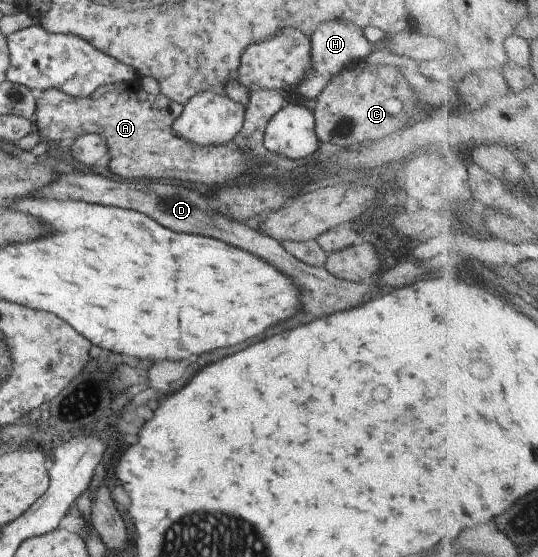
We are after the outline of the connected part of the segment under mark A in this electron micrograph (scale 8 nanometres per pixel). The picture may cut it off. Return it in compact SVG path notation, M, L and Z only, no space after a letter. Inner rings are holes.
M130 79L129 81L125 82L115 82L110 83L101 87L96 88L94 92L91 95L86 96L86 98L74 98L68 95L64 95L63 92L56 91L54 89L46 89L42 92L42 96L40 98L35 100L35 114L34 114L34 120L36 123L36 130L35 132L40 136L41 140L44 140L46 142L50 143L56 143L56 142L72 142L75 138L81 137L82 135L87 134L99 134L100 138L103 139L106 150L108 152L109 160L108 160L108 170L111 172L114 176L120 176L120 178L124 178L124 180L128 181L134 181L134 180L146 180L148 182L153 182L153 180L178 180L178 182L192 182L192 184L204 184L204 186L222 186L226 183L234 183L236 182L235 178L244 174L250 174L252 176L256 175L256 173L251 172L250 170L253 168L256 170L260 170L260 168L263 166L261 165L259 168L257 168L255 165L249 163L249 160L247 159L248 156L250 156L250 152L248 151L242 151L241 149L236 149L235 145L232 144L232 140L230 142L225 143L224 145L218 145L218 146L200 146L195 145L192 143L188 143L185 140L179 139L177 136L174 136L171 131L171 124L173 123L173 120L181 113L181 104L178 104L177 102L174 102L173 100L170 100L169 98L166 98L163 94L158 95L149 95L148 93L142 91L139 80L138 79Z

